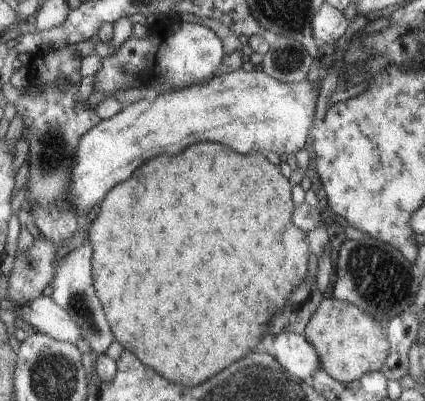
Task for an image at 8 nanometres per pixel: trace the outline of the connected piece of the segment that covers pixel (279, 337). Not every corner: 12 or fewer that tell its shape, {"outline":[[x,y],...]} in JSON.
{"outline":[[303,333],[271,337],[273,358],[309,381],[320,358]]}

